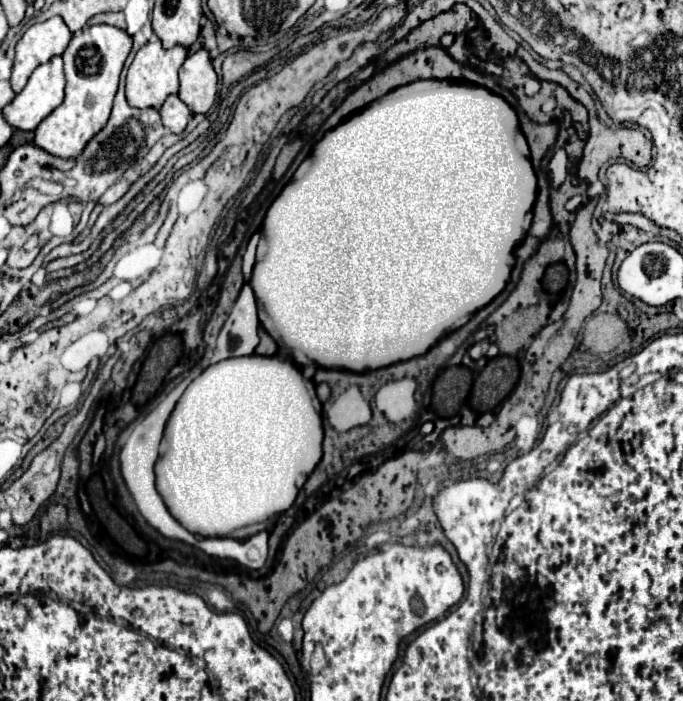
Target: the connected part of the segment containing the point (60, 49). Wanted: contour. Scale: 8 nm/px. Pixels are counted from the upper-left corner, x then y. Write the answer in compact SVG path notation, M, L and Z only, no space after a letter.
M60 16L32 24L16 44L16 58L10 78L12 90L18 94L26 86L36 66L64 54L70 38L72 34Z

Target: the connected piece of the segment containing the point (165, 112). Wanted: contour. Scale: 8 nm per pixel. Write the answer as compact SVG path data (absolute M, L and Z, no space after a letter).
M168 96L160 114L162 114L162 124L166 130L174 134L182 134L186 124L192 120L192 112L178 96Z

